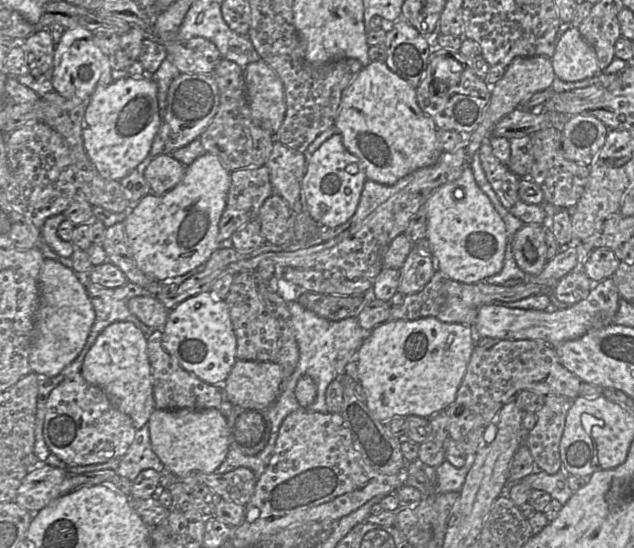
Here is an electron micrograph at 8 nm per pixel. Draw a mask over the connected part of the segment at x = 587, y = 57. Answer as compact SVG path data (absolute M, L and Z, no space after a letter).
M576 27L568 29L563 34L560 41L555 45L551 61L555 76L566 82L580 81L601 71L593 47L582 38Z

